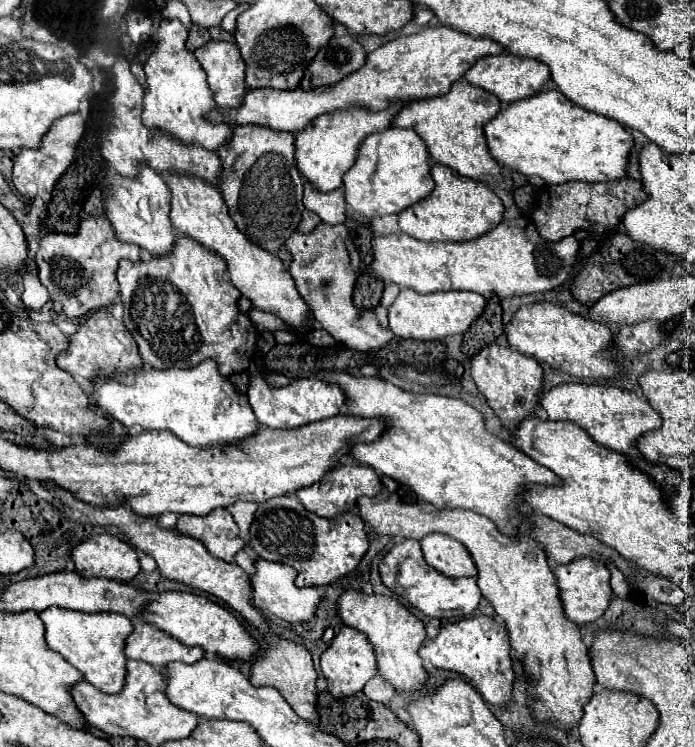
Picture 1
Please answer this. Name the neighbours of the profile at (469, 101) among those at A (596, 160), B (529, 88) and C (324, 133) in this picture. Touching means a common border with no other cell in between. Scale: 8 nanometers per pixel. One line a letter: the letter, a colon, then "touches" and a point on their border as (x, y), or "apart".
A: touches (487, 144)
B: touches (482, 89)
C: touches (395, 114)

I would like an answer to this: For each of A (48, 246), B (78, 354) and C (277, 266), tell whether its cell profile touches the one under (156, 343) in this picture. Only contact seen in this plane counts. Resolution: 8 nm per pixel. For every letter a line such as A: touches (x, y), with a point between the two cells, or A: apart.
A: touches (117, 270)
B: touches (133, 339)
C: touches (217, 255)

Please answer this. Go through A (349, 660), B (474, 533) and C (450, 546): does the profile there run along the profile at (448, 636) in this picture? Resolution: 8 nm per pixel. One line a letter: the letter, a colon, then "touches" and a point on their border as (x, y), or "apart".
A: apart
B: touches (509, 642)
C: apart

